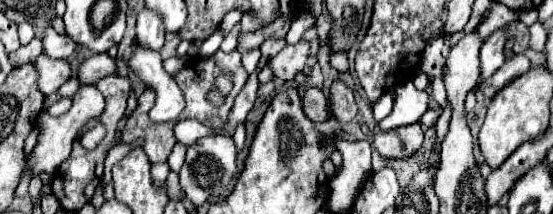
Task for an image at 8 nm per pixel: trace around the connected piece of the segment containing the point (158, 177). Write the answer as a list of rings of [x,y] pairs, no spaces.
[[[157,163],[157,165],[153,165],[151,167],[151,175],[153,175],[153,184],[156,187],[159,187],[159,185],[162,185],[167,179],[167,175],[169,175],[169,165],[167,163]]]

